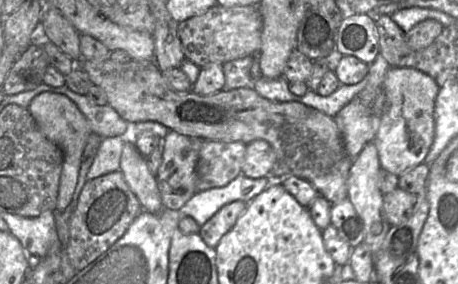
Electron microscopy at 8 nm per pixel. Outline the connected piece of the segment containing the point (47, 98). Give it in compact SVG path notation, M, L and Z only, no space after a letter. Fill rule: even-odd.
M42 92L31 100L27 109L35 120L40 131L50 141L57 144L63 152L63 165L55 210L63 211L68 207L72 200L77 185L84 148L92 130L86 117L82 114L76 104L67 96L62 94Z

